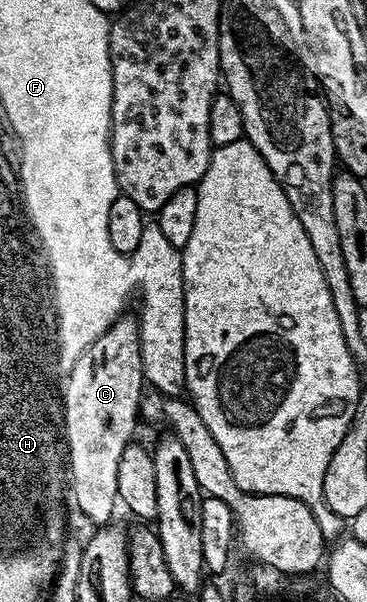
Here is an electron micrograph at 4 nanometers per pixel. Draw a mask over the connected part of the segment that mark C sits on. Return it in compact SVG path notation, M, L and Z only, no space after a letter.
M122 315L75 359L67 371L65 390L60 390L59 401L63 406L63 445L67 450L67 489L73 492L77 509L93 524L104 527L114 520L113 508L118 508L117 480L119 459L133 440L133 432L139 422L139 408L143 396L143 374L141 372L141 326L136 316Z

